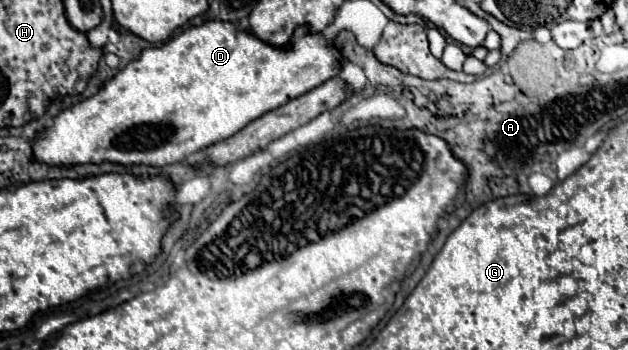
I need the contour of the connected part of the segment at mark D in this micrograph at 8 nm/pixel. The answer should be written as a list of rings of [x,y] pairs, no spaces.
[[[206,21],[200,27],[182,31],[164,45],[144,49],[138,59],[130,61],[106,81],[96,95],[62,109],[54,117],[54,125],[36,135],[34,157],[46,161],[46,165],[100,165],[104,161],[116,165],[172,165],[208,145],[232,137],[260,115],[332,79],[338,75],[338,61],[338,49],[326,45],[322,35],[308,33],[306,27],[298,27],[292,37],[292,49],[282,51],[246,33],[236,23]]]

